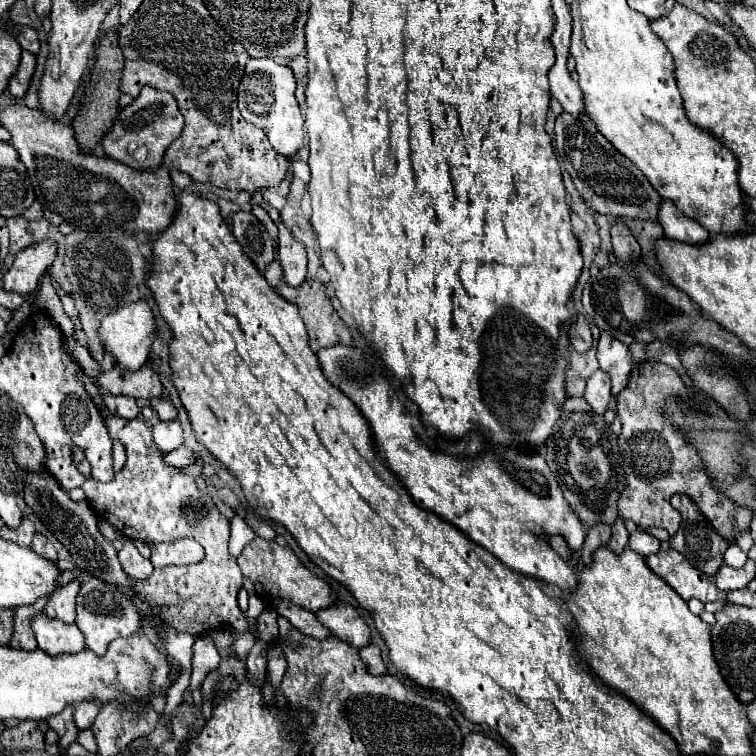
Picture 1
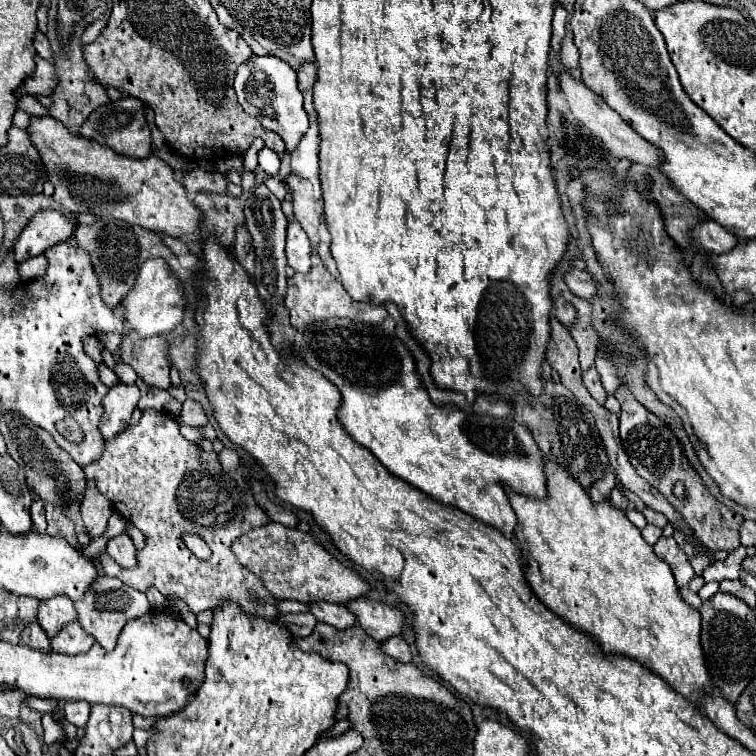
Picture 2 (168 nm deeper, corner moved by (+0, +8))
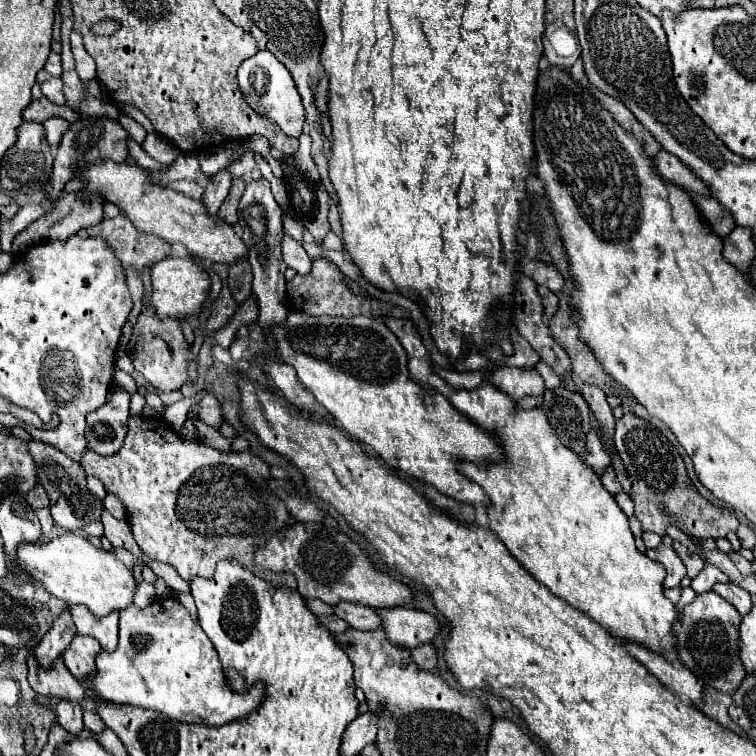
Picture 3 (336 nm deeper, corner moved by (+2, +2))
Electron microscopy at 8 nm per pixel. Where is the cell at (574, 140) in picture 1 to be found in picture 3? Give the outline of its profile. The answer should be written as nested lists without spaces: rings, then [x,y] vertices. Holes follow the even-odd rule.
[[[694,196],[694,202],[698,204],[704,220],[714,228],[716,234],[728,236],[730,230],[736,228],[732,214],[716,200],[716,198],[704,198],[704,196]]]

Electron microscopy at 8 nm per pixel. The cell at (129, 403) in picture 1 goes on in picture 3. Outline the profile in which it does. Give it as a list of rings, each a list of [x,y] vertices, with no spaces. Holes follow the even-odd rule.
[[[116,390],[108,402],[86,416],[86,446],[100,454],[112,456],[122,446],[128,424],[130,394]]]

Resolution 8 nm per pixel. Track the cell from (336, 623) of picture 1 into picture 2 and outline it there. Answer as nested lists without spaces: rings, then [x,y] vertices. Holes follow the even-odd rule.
[[[360,596],[348,602],[346,608],[356,616],[356,624],[378,642],[382,642],[384,638],[392,638],[402,630],[402,612],[368,596]]]

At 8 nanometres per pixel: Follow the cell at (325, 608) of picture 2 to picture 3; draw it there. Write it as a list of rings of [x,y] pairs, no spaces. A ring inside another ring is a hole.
[[[340,602],[340,606],[336,606],[334,612],[356,630],[376,630],[382,624],[378,612],[370,606],[364,606],[364,604]]]

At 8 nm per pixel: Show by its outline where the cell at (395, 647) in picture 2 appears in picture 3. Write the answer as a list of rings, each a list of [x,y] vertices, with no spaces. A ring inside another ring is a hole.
[[[422,644],[422,646],[414,648],[410,654],[412,654],[412,660],[420,668],[424,668],[424,670],[436,668],[436,646],[434,644]]]

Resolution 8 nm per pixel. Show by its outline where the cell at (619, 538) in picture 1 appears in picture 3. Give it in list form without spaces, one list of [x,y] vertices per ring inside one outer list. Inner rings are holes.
[[[608,466],[600,478],[602,478],[604,488],[606,488],[612,496],[618,494],[618,492],[622,492],[622,486],[620,486],[620,482],[616,480],[616,474],[614,474],[614,468],[612,468],[612,466]]]

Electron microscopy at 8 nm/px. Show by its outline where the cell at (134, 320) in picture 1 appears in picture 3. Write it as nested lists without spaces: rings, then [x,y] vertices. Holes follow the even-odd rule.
[[[166,258],[152,266],[152,296],[150,306],[156,308],[162,318],[188,318],[190,314],[198,314],[206,296],[210,294],[210,276],[194,258]]]

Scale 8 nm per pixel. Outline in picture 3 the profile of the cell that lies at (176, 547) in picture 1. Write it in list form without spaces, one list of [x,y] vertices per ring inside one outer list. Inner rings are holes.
[[[102,512],[102,524],[104,524],[104,536],[112,542],[114,548],[126,548],[134,556],[142,556],[142,550],[138,548],[130,524],[126,520],[116,520],[112,514]]]

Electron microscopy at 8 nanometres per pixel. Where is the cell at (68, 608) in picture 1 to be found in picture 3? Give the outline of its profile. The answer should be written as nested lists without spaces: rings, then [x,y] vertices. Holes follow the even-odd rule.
[[[64,612],[58,620],[54,620],[54,626],[50,628],[48,634],[44,634],[44,638],[34,648],[32,654],[42,668],[50,668],[56,658],[62,658],[64,650],[74,640],[74,636],[76,636],[76,628],[72,616],[70,612]]]

